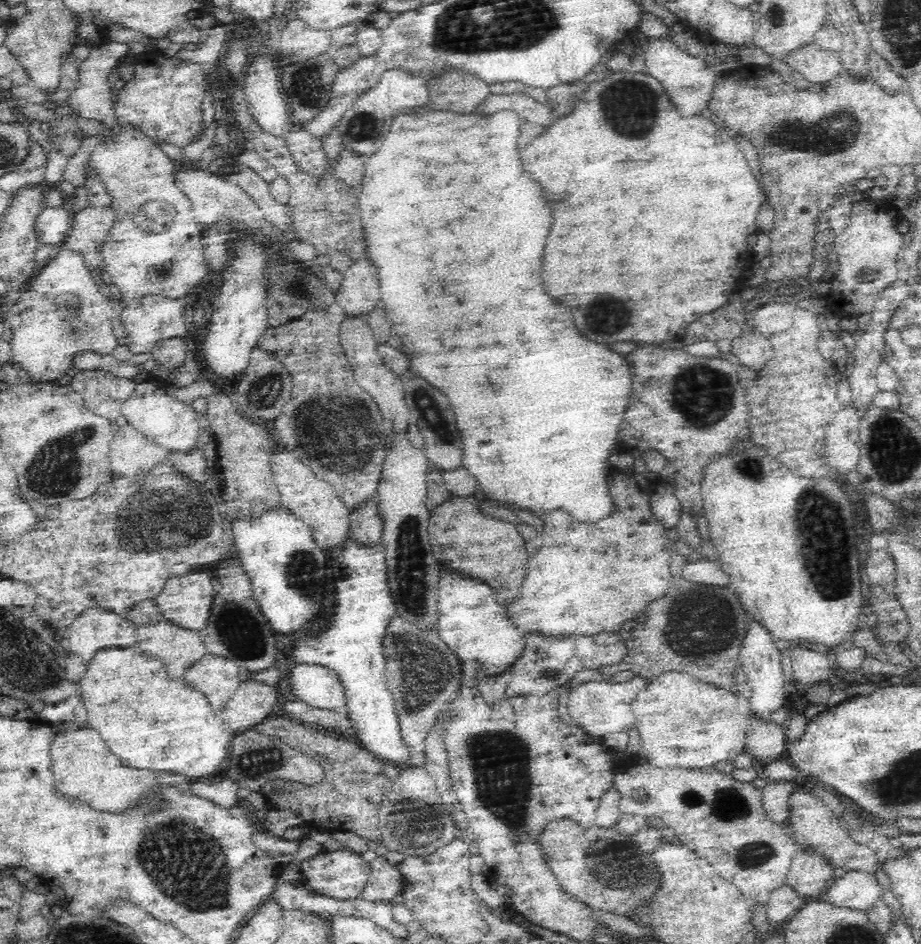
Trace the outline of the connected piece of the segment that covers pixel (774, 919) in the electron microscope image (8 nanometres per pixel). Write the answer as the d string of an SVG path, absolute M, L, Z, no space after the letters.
M784 883L772 892L767 904L767 918L772 923L782 924L792 919L798 910L810 901L810 897L800 893L790 883Z

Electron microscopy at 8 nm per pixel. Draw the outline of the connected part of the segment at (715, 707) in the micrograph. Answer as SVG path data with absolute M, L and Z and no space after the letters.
M666 672L650 679L648 689L636 696L631 708L641 744L652 744L658 748L664 746L674 750L700 748L702 756L708 760L706 766L698 768L712 768L718 762L724 762L730 756L746 751L746 715L742 715L738 710L738 700L736 694L702 684L688 673Z

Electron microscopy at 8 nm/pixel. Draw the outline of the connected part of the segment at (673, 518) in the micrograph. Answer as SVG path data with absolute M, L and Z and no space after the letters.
M664 482L655 483L650 504L654 516L666 530L672 530L680 524L680 518L684 513L680 501L671 493L668 485Z

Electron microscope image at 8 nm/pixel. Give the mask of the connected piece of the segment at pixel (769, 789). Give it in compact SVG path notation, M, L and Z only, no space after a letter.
M768 781L767 786L763 788L764 798L762 798L766 815L772 821L788 827L788 822L792 818L792 803L790 803L792 794L803 788L804 786L792 781Z

